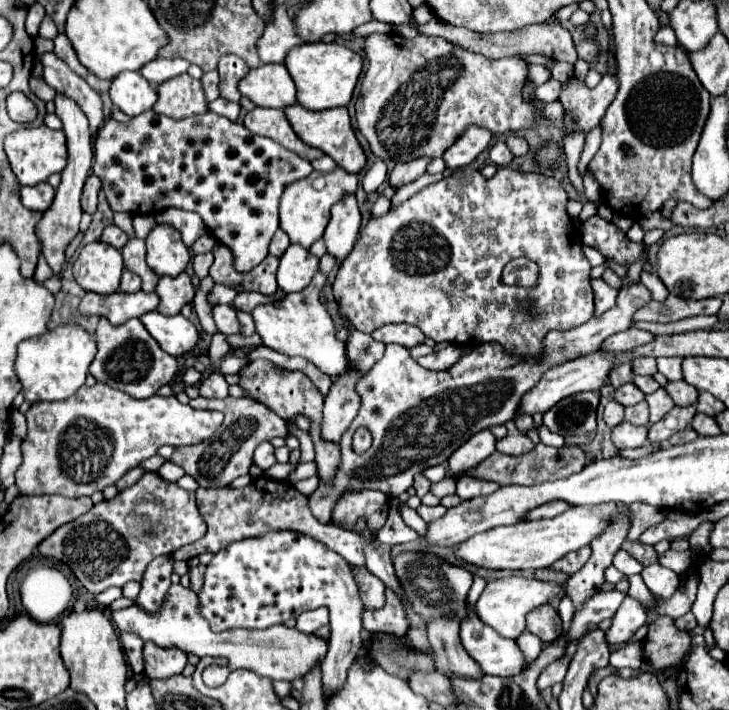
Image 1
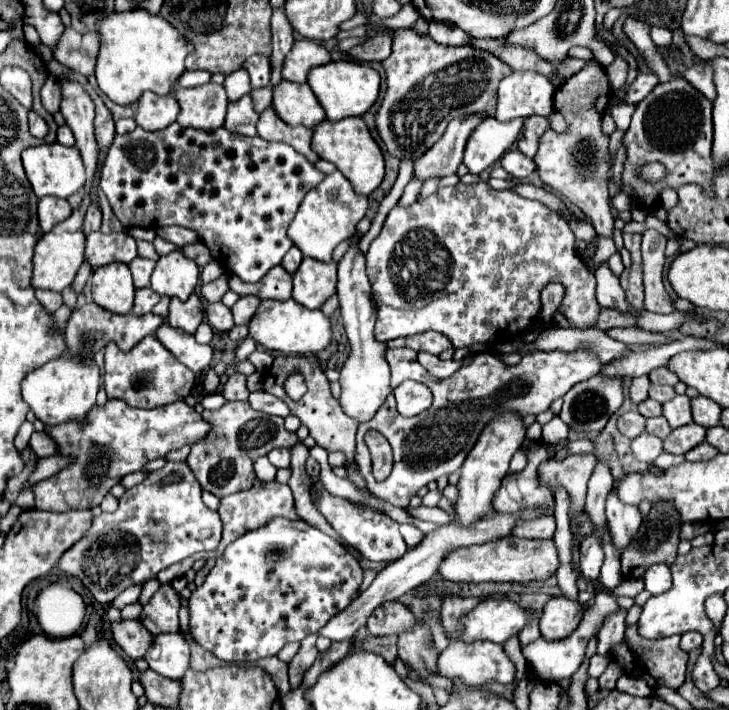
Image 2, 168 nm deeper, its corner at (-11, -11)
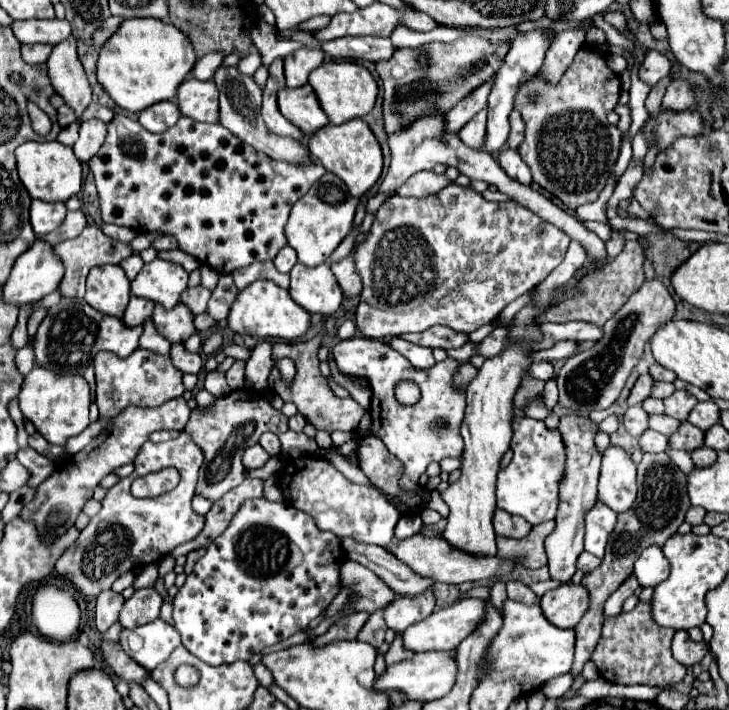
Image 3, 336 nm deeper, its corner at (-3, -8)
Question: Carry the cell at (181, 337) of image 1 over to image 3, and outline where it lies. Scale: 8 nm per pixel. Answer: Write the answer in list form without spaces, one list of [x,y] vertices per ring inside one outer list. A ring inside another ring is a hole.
[[[173,345],[171,347],[171,361],[181,373],[193,373],[197,375],[203,369],[203,357],[199,353],[189,353],[183,349],[183,345]]]

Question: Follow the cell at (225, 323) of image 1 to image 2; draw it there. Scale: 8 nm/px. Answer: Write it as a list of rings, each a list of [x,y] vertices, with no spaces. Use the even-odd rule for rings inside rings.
[[[221,302],[207,304],[207,320],[219,332],[229,332],[235,326],[235,322],[231,320],[231,310]]]

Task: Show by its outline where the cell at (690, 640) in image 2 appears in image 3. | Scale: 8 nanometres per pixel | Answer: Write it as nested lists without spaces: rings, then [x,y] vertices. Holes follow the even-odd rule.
[[[677,631],[675,633],[675,639],[673,639],[673,657],[685,665],[685,667],[691,667],[691,665],[697,665],[703,661],[703,657],[709,653],[709,643],[705,641],[691,641],[687,631]]]

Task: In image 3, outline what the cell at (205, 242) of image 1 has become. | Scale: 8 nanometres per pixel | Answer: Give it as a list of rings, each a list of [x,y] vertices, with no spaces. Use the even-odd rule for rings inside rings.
[[[159,235],[159,237],[153,241],[153,249],[157,249],[157,251],[177,249],[177,241],[175,241],[175,237],[171,237],[171,235]]]

